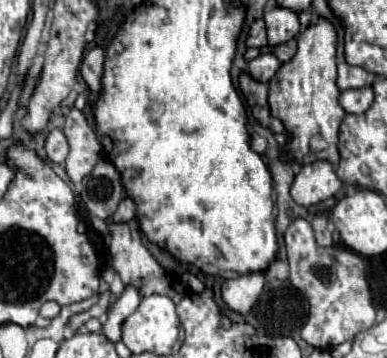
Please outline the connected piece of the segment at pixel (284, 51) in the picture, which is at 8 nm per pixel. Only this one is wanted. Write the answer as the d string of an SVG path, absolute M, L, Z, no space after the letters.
M288 40L280 46L264 46L261 48L262 53L272 53L280 62L288 62L292 54L296 52L296 40Z

